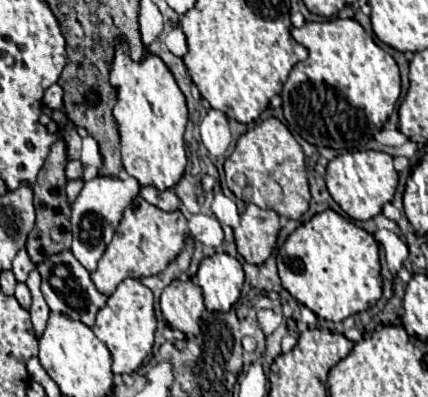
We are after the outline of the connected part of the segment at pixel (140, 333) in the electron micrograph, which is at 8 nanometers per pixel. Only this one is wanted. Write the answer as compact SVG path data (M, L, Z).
M124 279L116 287L116 291L108 297L106 305L98 311L92 331L100 341L106 343L108 351L112 353L114 373L134 373L148 359L154 345L154 333L156 333L156 317L154 317L152 301L154 301L154 295L146 285L142 285L142 281Z

